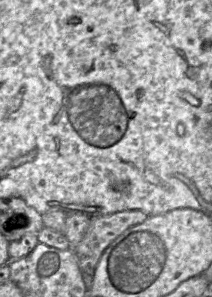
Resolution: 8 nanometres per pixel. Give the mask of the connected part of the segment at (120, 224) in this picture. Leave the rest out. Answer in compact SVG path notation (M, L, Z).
M124 210L91 216L90 225L81 241L72 246L83 275L94 275L105 249L131 226L142 223L148 215L141 210Z

